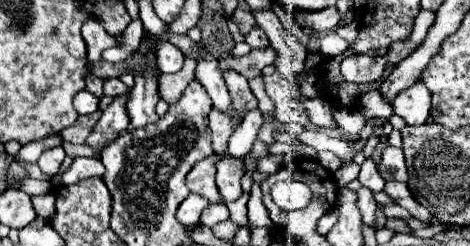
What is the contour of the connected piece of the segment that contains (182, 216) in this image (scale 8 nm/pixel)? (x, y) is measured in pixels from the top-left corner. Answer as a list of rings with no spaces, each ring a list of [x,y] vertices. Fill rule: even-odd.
[[[190,193],[190,195],[180,203],[176,217],[178,217],[180,223],[184,223],[184,225],[188,225],[188,227],[194,227],[194,225],[198,225],[198,219],[200,219],[202,209],[206,209],[208,205],[210,205],[210,203],[208,203],[204,197],[198,197],[198,195]]]

